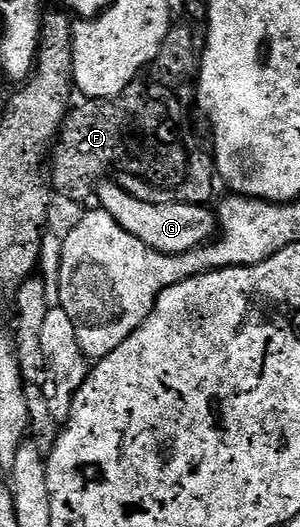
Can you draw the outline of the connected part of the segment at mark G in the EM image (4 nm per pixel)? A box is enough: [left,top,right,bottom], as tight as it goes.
[96,180,220,253]

